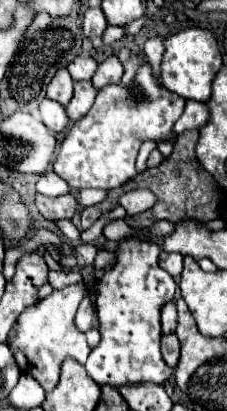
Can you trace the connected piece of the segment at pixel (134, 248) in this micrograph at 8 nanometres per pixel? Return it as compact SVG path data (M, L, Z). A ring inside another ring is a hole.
M128 238L114 250L114 266L94 284L96 312L100 318L102 340L92 348L86 360L88 376L104 386L122 388L126 384L164 384L174 372L160 354L160 310L174 298L176 284L172 276L158 266L160 246L138 238Z

